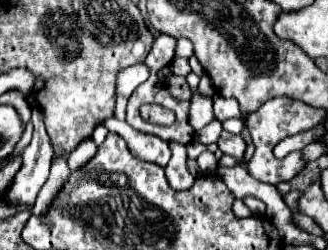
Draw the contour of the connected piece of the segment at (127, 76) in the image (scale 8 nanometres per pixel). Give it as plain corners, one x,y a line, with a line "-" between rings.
137,63
127,68
123,68
123,70
119,70
119,74
117,74
115,118
125,120
125,106
127,106
127,100
129,100
129,96
133,94
133,90
149,78
147,74
149,74
149,72
147,72
147,68
143,66
143,63

